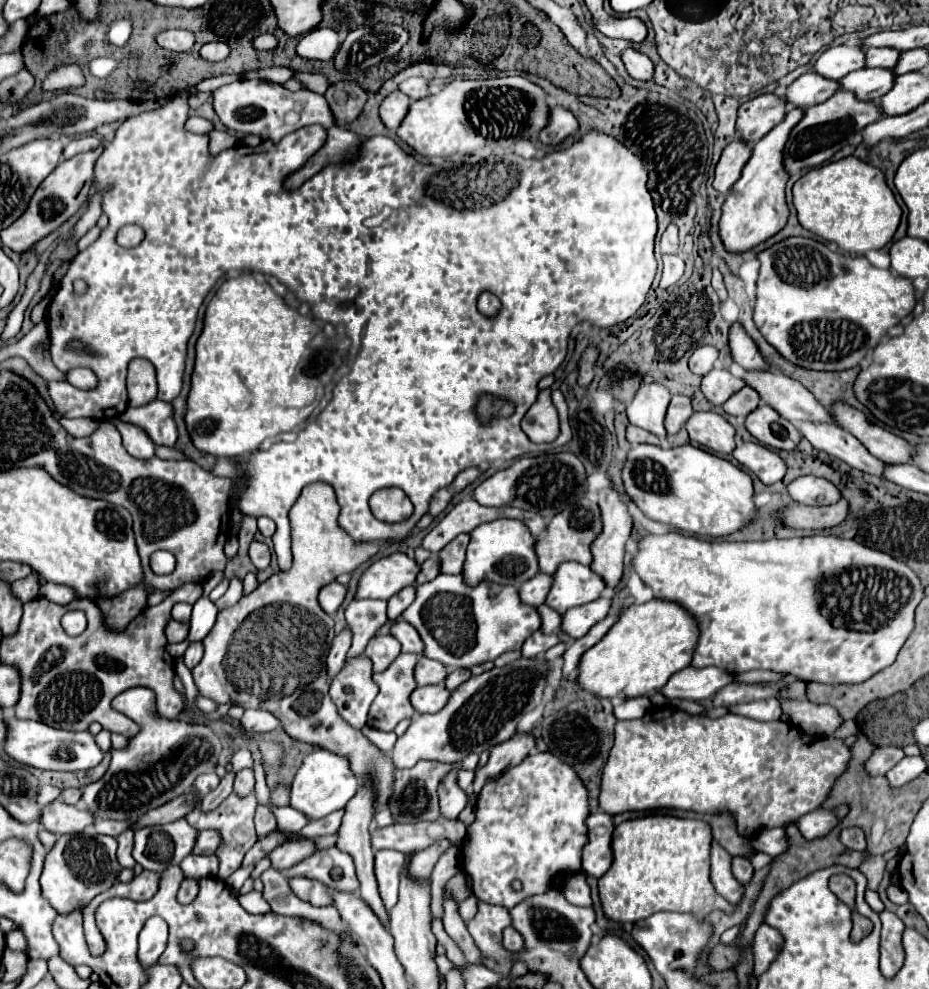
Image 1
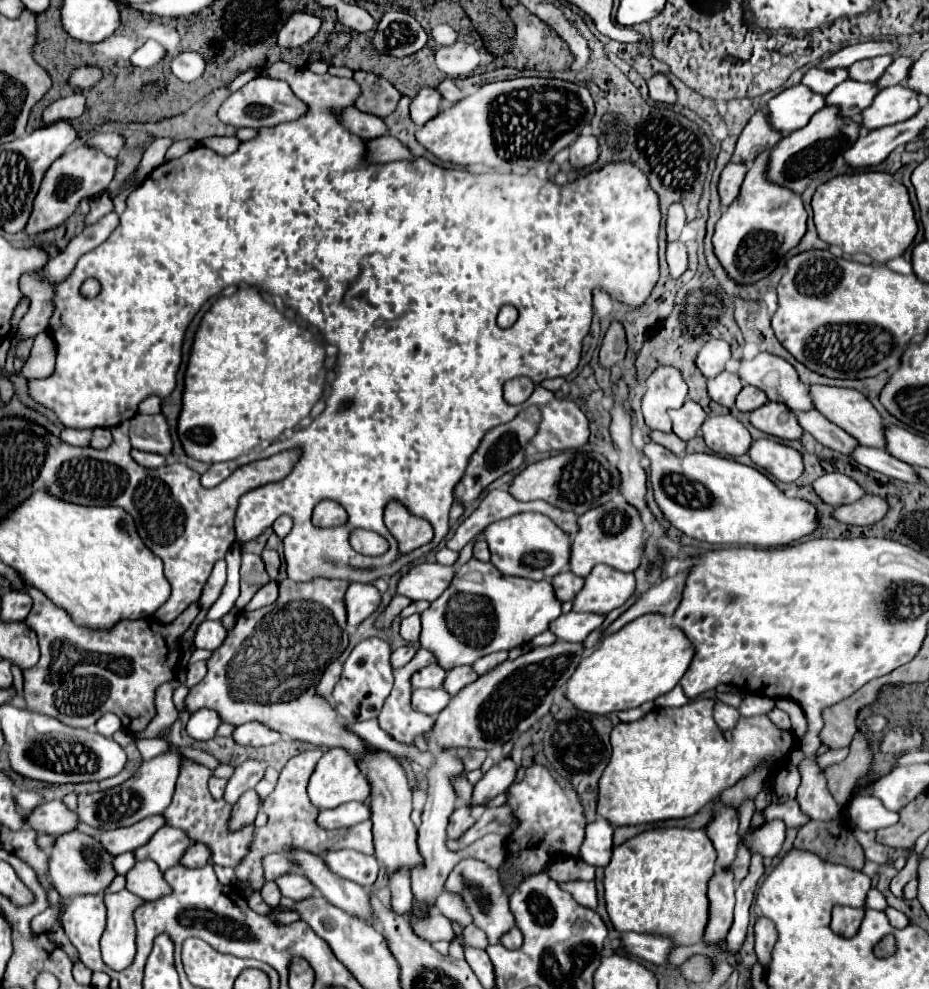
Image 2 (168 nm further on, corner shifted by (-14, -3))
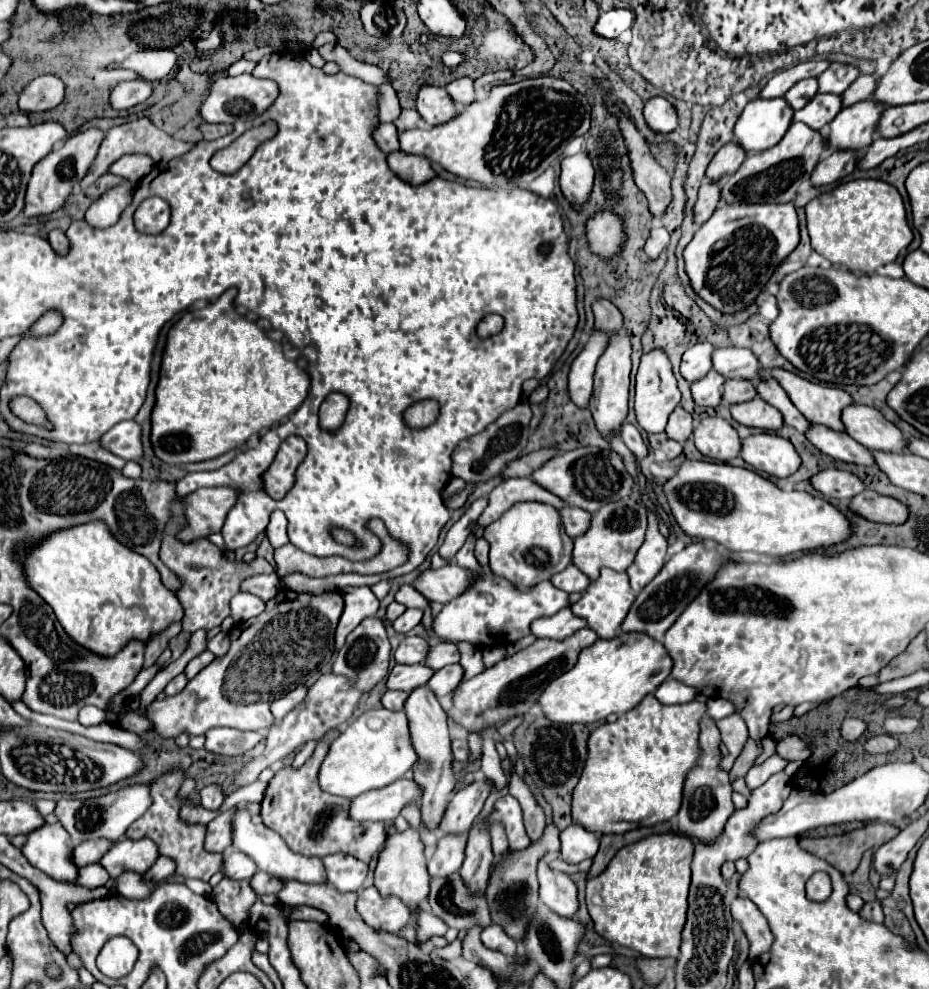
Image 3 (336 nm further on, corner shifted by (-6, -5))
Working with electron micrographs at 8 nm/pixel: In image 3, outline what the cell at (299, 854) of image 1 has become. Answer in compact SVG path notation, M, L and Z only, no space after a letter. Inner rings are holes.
M233 850L231 854L229 852L223 854L221 872L223 872L223 876L233 878L233 880L249 880L257 872L257 866L247 854Z

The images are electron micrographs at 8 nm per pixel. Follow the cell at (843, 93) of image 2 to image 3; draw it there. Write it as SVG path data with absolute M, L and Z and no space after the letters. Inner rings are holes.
M817 94L805 108L795 112L793 122L803 122L811 130L821 130L835 118L835 114L839 114L839 110L841 110L841 96Z

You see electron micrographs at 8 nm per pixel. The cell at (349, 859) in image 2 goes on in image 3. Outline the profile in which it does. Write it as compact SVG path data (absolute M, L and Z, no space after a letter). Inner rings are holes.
M331 854L323 858L327 882L339 892L357 892L367 876L367 864L347 854Z

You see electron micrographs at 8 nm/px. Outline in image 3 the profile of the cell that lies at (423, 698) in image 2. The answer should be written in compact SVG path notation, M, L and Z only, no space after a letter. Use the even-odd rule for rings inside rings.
M387 690L387 692L381 696L381 704L383 704L383 708L387 708L387 710L403 710L405 698L407 698L405 692Z

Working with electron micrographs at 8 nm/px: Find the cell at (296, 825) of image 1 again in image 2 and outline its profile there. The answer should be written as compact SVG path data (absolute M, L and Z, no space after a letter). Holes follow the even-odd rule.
M353 802L353 804L343 804L339 808L333 808L333 810L321 810L317 816L317 824L321 828L335 830L335 828L359 824L359 822L367 820L369 814L371 814L369 806L365 806L361 802Z

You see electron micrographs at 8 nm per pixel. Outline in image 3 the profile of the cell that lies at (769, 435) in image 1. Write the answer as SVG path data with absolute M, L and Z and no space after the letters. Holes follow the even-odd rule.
M755 396L751 402L735 404L729 410L731 410L733 420L737 420L743 426L753 426L761 430L779 430L783 426L783 418L779 410L763 402L759 396Z

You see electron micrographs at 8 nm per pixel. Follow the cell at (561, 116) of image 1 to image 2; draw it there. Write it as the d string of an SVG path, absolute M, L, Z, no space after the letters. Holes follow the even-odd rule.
M581 134L571 146L569 146L569 162L573 168L583 168L589 166L597 160L599 152L597 152L597 140L593 134Z

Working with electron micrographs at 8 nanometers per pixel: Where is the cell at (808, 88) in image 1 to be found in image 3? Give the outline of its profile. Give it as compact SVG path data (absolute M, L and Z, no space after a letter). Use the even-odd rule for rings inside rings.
M783 98L751 100L733 128L735 142L747 152L763 152L775 146L791 126L793 110Z

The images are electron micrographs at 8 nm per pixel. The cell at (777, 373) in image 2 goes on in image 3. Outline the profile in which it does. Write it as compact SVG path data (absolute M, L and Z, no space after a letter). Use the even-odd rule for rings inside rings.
M715 348L711 354L713 368L723 376L723 378L745 378L745 380L757 380L759 378L759 360L751 350L743 348Z

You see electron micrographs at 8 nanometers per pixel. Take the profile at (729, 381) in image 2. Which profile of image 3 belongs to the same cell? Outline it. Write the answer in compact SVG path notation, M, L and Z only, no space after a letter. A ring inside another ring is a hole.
M711 370L705 378L691 384L691 396L699 406L717 406L723 394L723 382L725 378Z

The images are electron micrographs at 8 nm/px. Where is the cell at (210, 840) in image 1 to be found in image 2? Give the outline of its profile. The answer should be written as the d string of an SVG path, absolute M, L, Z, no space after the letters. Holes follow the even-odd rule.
M193 844L193 846L185 852L181 864L187 866L187 868L201 868L201 866L205 866L209 860L211 860L211 850L207 848L207 844Z

